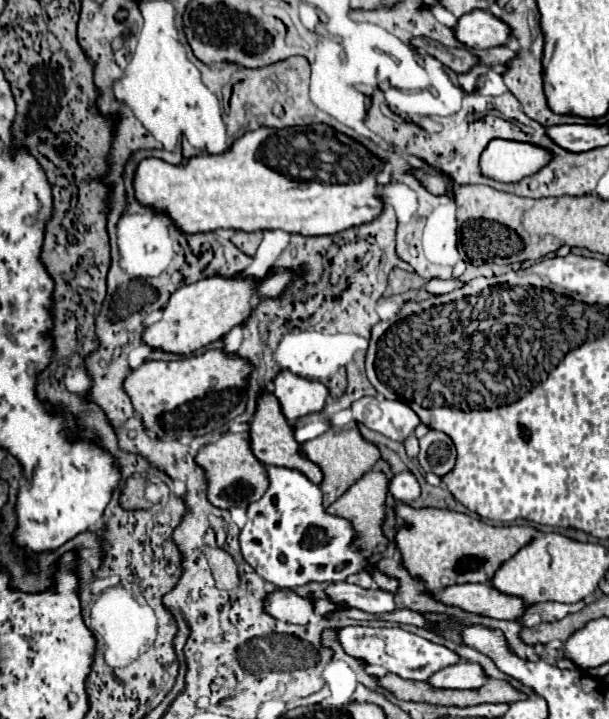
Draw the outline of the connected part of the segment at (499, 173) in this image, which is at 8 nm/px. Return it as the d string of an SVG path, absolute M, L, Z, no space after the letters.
M492 140L482 152L482 174L498 182L520 182L550 162L552 154L540 146L512 140Z

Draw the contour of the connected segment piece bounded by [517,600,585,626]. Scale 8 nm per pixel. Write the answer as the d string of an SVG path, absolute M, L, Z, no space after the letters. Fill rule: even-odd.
M582 600L575 604L560 604L557 602L543 602L535 604L528 608L528 610L518 618L518 622L522 625L528 625L532 618L538 618L541 622L553 622L562 619L569 613L580 611L585 606Z

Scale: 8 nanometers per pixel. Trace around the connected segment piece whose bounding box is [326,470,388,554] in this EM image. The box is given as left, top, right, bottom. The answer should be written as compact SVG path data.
M370 470L362 478L358 478L332 506L328 506L328 514L336 514L340 518L348 518L356 534L360 534L360 546L368 550L368 554L380 554L386 550L386 538L382 536L382 518L384 518L384 500L388 494L388 478L382 472Z

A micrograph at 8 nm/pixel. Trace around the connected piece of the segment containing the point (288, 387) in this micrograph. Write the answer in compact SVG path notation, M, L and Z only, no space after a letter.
M280 370L274 378L274 396L278 398L286 420L294 424L296 418L324 408L328 388L318 380L308 380L292 374L290 370Z

